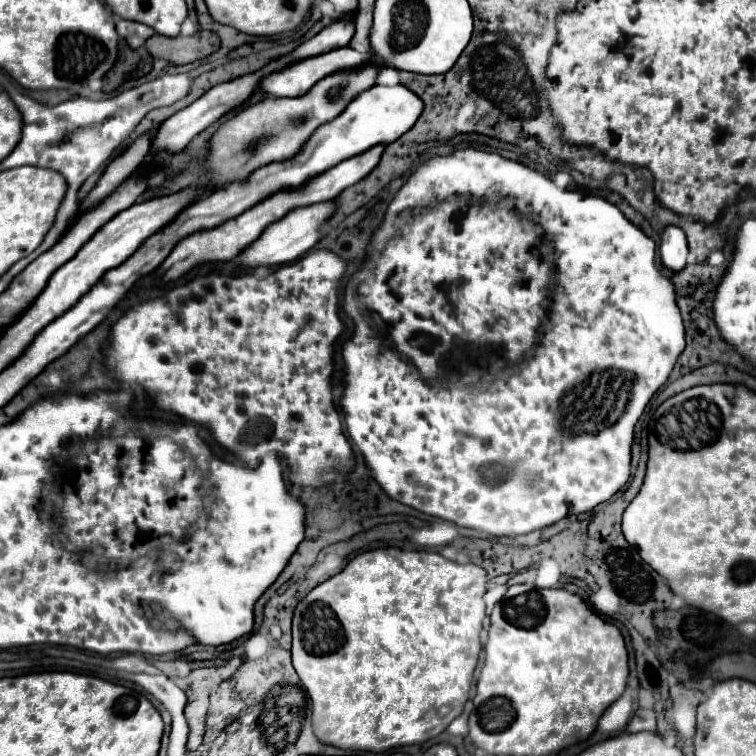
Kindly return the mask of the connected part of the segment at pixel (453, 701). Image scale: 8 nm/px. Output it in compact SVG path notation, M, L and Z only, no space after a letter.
M376 548L362 552L354 556L346 568L328 578L326 582L318 584L312 592L308 592L294 610L292 620L292 664L296 674L300 676L300 682L304 690L308 692L312 700L312 730L316 738L324 744L344 748L344 750L368 750L368 752L384 752L396 746L406 744L418 744L426 742L440 732L446 730L446 726L462 712L468 692L470 692L470 680L472 672L478 662L480 654L480 630L486 618L486 604L484 604L484 592L486 592L486 570L482 570L476 564L456 564L446 560L442 554L432 550L402 550L402 548Z

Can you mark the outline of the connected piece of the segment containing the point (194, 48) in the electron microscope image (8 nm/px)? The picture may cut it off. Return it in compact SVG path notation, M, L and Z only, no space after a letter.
M196 32L194 36L176 36L166 38L160 34L154 34L146 40L146 50L154 58L164 58L172 64L190 64L194 60L202 60L210 56L214 50L218 50L220 38L216 32Z

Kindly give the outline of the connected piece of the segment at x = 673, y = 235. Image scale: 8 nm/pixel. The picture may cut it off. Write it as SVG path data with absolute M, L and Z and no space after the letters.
M670 224L664 228L662 244L660 244L660 256L662 256L662 264L674 272L678 272L686 266L688 242L686 242L686 234L680 226Z

